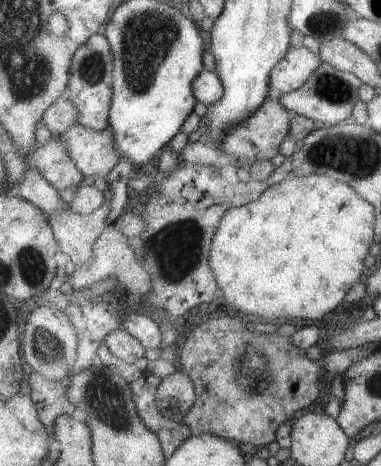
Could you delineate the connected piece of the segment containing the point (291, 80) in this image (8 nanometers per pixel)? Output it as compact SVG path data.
M304 45L291 47L290 52L278 62L271 75L272 94L280 95L297 90L310 80L311 75L322 63L321 56Z

